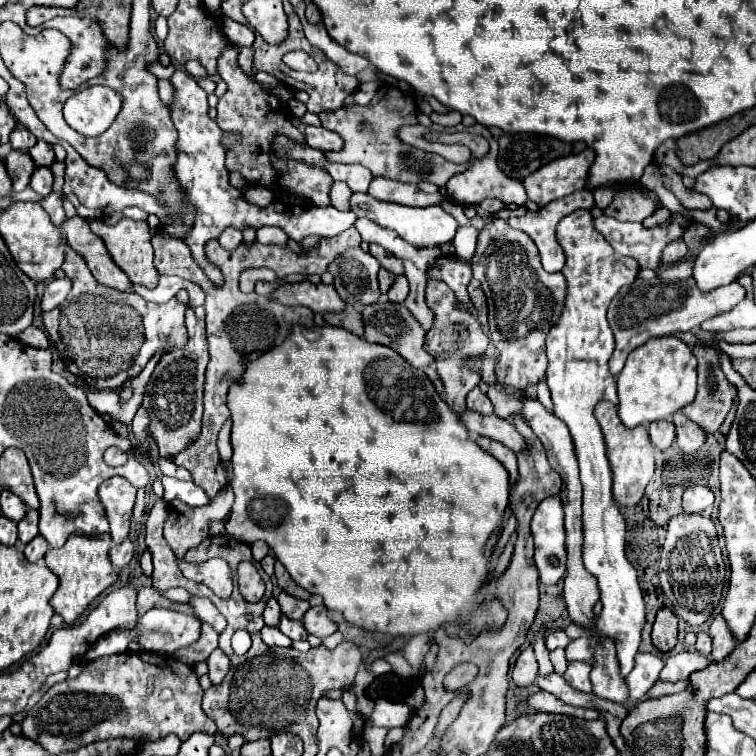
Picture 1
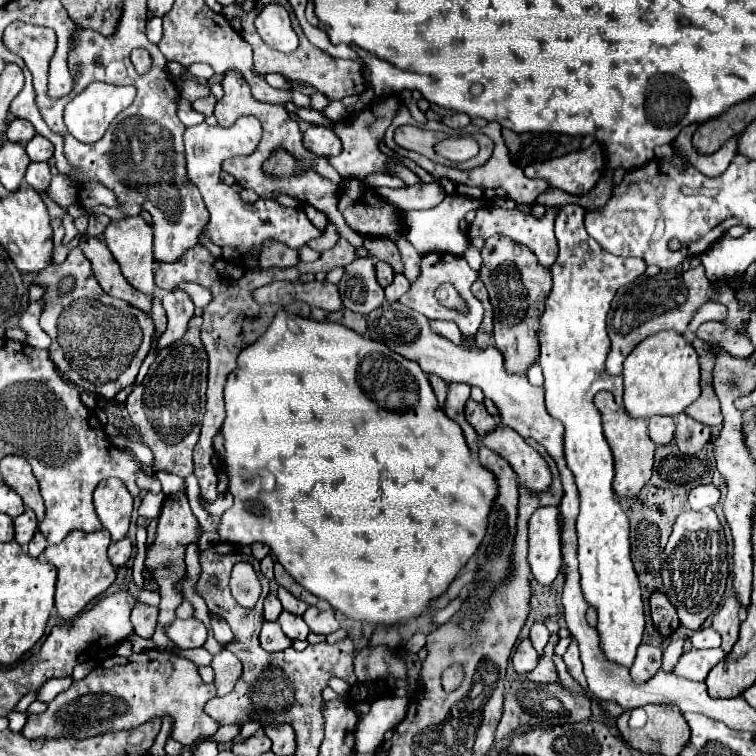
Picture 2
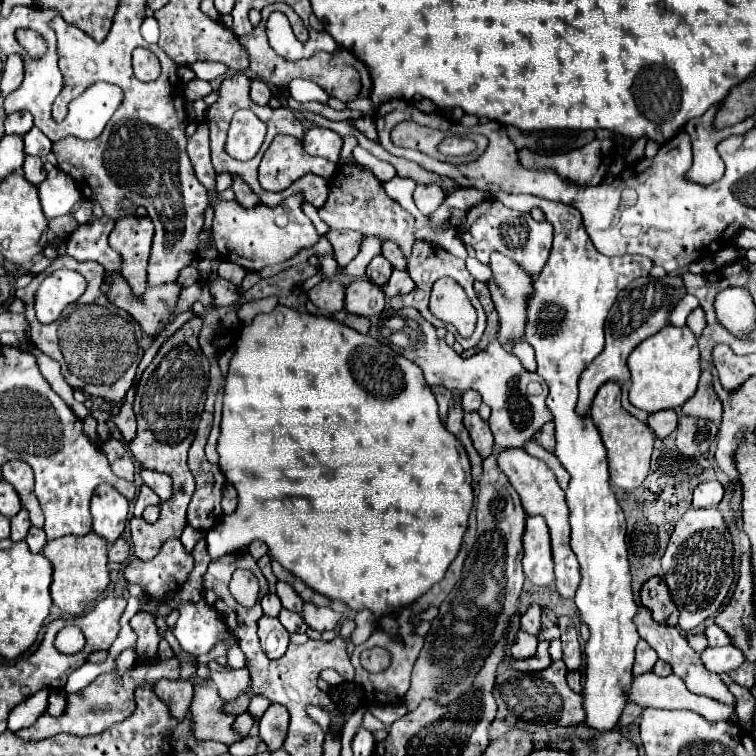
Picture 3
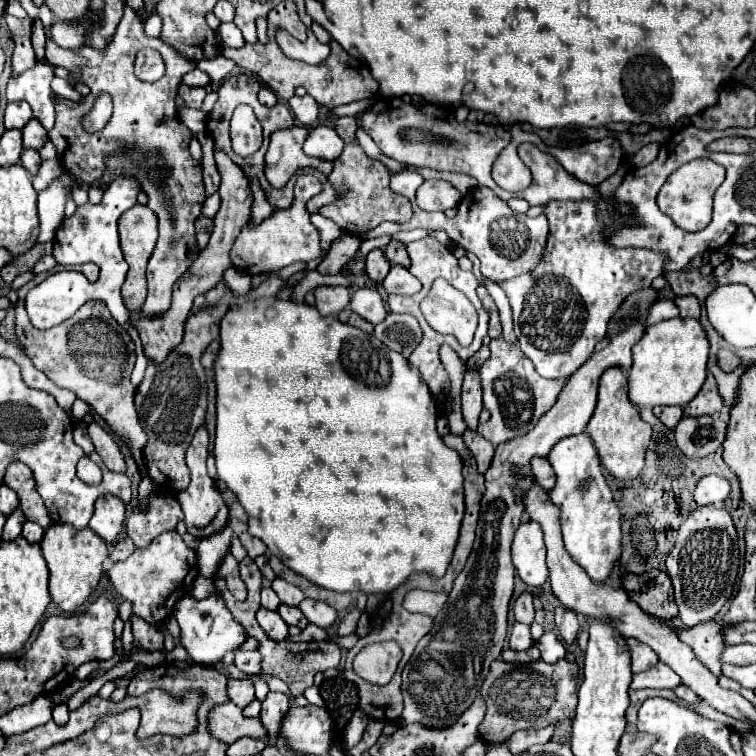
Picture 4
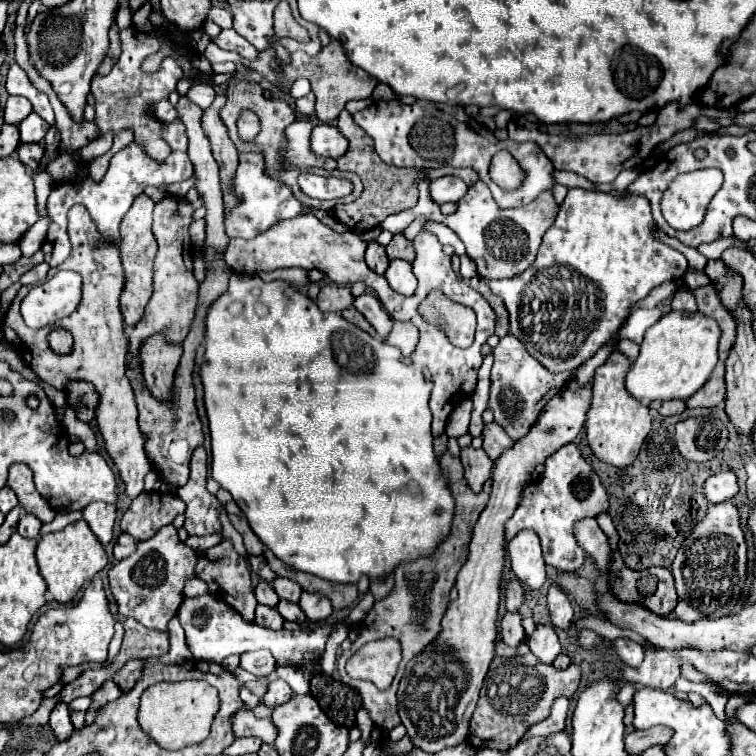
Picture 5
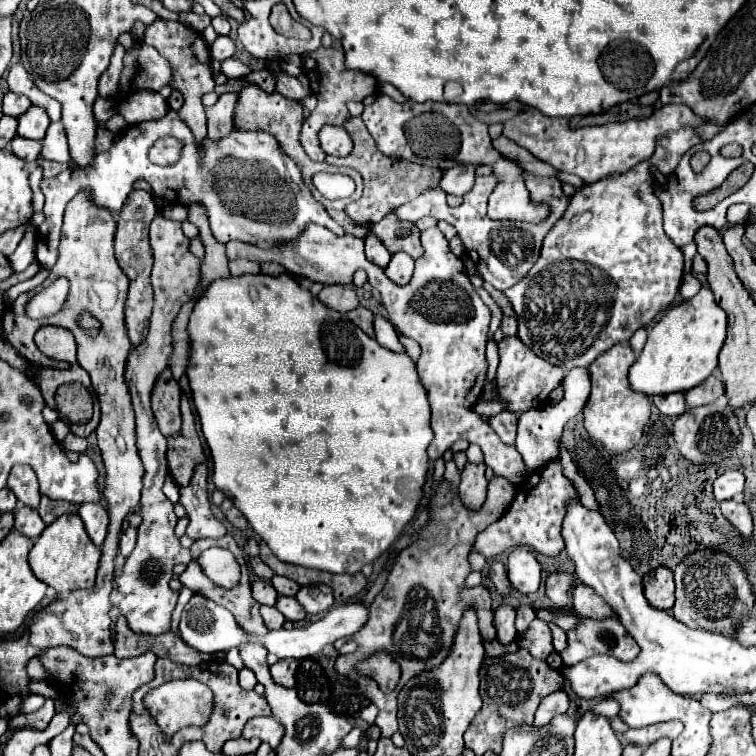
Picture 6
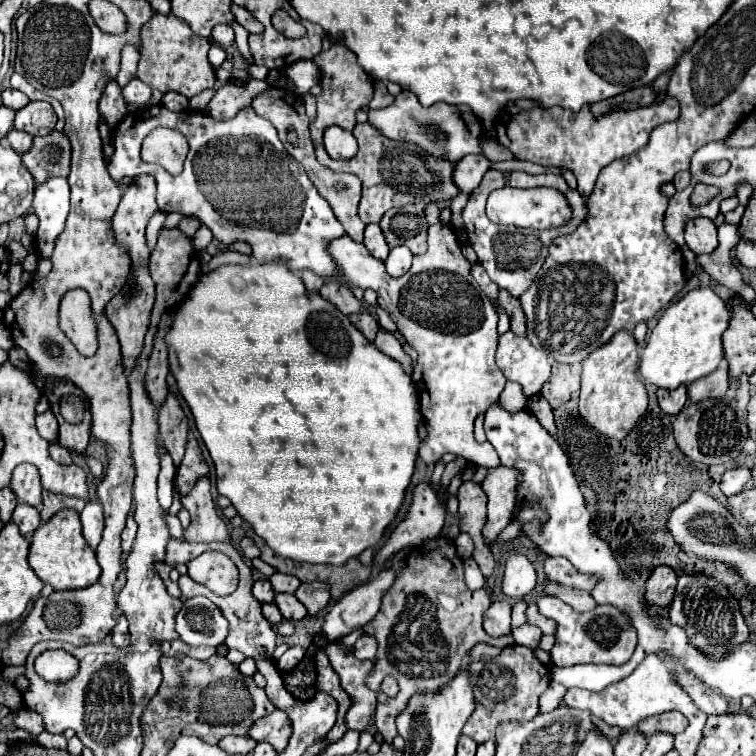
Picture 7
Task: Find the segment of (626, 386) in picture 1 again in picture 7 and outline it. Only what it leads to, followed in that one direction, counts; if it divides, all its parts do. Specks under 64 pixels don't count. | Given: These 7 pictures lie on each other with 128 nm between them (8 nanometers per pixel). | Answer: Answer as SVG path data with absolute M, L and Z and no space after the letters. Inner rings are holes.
M710 288L690 290L684 298L670 304L654 326L638 364L638 376L642 382L650 382L656 388L674 390L682 384L690 384L708 376L724 360L722 334L728 328L730 312L722 298Z

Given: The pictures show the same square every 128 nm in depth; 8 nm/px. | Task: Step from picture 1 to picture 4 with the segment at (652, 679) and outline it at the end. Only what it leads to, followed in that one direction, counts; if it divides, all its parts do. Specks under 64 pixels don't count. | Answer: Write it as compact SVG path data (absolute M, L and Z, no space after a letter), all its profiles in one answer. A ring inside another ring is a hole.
M628 640L630 652L632 652L632 672L644 672L652 666L658 664L658 656L652 648L648 648L648 644L642 644L638 640Z

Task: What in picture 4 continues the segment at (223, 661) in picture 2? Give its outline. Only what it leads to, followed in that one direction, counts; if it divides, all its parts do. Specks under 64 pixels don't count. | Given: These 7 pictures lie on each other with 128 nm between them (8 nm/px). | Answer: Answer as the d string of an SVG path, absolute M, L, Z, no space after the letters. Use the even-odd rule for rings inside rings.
M228 680L228 698L238 704L240 708L246 708L252 700L256 699L254 684L250 680Z

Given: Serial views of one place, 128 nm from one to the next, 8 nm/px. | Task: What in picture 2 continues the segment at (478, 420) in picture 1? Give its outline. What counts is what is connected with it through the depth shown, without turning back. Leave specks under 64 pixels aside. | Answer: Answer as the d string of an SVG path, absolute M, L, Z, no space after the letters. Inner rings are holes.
M498 424L492 432L480 438L480 444L498 452L512 464L518 474L518 484L528 486L534 492L540 492L550 486L552 476L548 464L534 448L524 442L524 438L516 430Z

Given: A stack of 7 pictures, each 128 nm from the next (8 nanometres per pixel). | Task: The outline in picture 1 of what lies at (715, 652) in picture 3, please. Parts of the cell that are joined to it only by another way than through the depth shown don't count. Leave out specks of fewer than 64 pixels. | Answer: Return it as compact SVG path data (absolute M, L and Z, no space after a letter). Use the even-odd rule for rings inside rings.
M686 650L674 656L668 656L662 672L660 672L660 680L664 682L676 682L676 680L684 680L688 678L692 672L706 668L710 662L706 656L694 652L694 650Z

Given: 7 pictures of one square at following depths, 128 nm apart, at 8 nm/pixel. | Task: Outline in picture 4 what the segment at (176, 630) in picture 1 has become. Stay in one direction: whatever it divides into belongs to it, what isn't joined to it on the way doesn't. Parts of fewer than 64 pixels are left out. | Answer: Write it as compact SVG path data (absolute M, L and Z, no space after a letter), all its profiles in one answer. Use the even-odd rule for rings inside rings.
M186 594L178 600L172 614L180 624L180 644L186 648L196 664L212 666L220 662L226 652L234 652L246 640L244 628L232 618L230 610L224 606L224 600L218 594L212 594L204 600L196 600Z

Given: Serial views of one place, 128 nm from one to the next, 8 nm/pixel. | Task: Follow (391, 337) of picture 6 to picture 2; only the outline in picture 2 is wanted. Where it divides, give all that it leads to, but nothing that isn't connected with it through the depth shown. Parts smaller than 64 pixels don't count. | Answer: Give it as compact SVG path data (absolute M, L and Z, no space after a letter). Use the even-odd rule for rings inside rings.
M356 258L352 264L344 266L344 276L338 284L344 308L368 314L382 306L384 302L384 290L376 282L376 270L372 258Z

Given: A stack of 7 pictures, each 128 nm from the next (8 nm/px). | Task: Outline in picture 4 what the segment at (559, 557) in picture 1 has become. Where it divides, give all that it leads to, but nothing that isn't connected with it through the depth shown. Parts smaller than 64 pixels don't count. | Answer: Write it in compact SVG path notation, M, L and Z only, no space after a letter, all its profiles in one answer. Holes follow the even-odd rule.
M522 522L516 530L512 544L512 558L518 576L528 586L542 586L548 580L546 552L544 552L542 528L538 522Z

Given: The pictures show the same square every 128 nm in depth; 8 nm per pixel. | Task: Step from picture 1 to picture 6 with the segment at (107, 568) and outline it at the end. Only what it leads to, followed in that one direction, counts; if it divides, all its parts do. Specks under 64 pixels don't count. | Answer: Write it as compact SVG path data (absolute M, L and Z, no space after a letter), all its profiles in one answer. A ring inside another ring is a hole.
M64 514L54 524L46 526L44 532L34 540L34 548L30 550L28 562L32 572L48 586L52 586L58 594L78 588L90 588L96 580L96 570L100 564L102 550L92 544L90 536L84 530L84 524L78 514Z

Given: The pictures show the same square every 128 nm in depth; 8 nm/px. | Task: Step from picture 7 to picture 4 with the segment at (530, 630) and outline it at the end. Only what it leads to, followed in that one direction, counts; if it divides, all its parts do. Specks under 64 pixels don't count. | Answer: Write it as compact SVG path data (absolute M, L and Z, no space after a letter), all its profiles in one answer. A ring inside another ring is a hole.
M544 632L544 636L536 642L536 646L538 646L544 662L556 662L566 656L566 648L564 648L562 640L558 638L558 634L554 634L554 632Z

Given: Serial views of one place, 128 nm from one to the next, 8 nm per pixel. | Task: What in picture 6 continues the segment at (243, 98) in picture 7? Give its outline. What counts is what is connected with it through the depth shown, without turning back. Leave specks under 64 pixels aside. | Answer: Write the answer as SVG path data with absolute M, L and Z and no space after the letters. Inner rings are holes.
M222 94L218 102L210 108L206 108L206 118L208 118L208 138L210 140L220 140L232 132L232 114L236 108L238 94Z

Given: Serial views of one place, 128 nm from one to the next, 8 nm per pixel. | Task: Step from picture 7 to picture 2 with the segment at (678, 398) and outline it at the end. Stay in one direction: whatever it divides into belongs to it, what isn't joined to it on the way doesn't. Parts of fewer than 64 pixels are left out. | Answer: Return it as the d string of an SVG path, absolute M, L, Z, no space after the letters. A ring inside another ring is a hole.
M654 416L648 420L648 434L658 446L666 446L674 438L674 418Z

